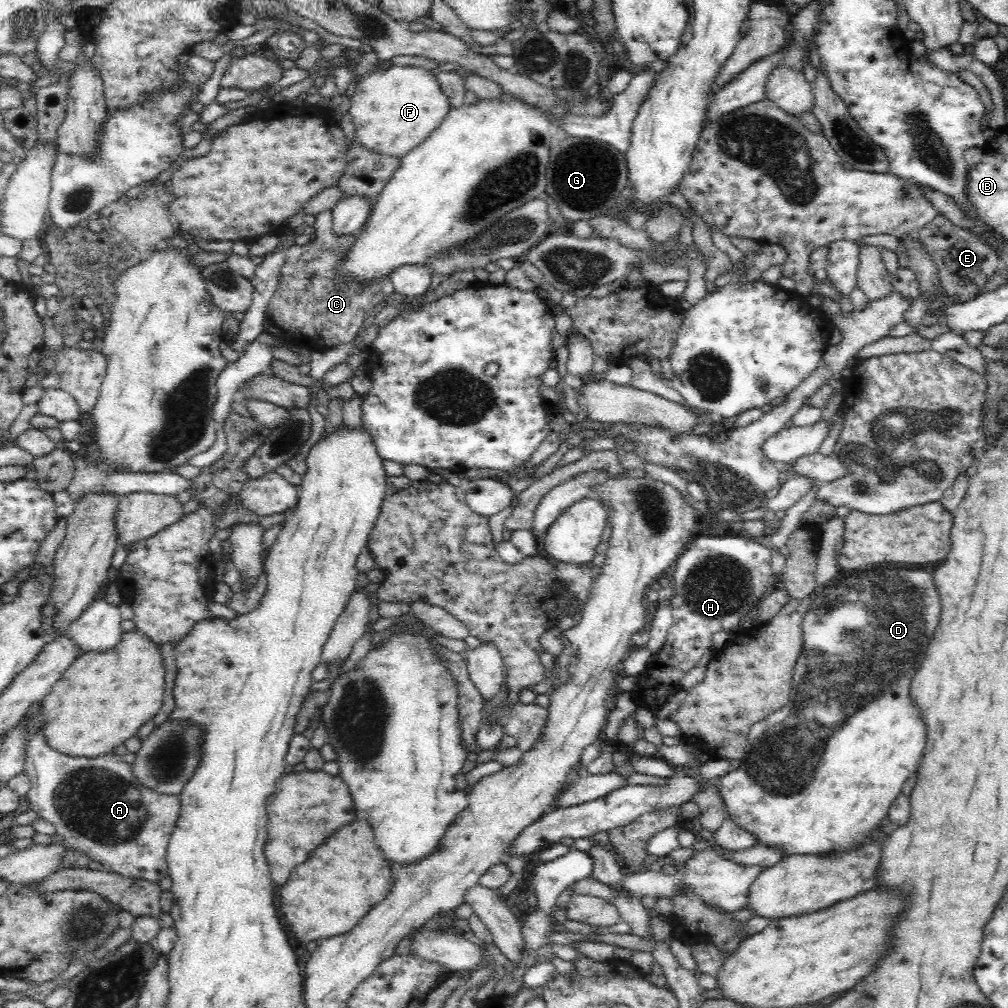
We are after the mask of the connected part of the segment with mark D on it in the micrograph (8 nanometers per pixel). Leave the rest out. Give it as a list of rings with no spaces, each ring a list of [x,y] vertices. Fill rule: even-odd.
[[[880,563],[874,568],[872,565],[846,572],[834,584],[821,584],[814,588],[813,594],[808,598],[810,602],[802,616],[802,652],[796,658],[791,684],[791,698],[786,706],[776,712],[770,713],[764,720],[759,720],[750,729],[747,740],[748,748],[736,770],[730,770],[719,779],[719,791],[724,799],[727,814],[740,828],[754,834],[759,844],[766,846],[779,846],[788,855],[800,854],[828,854],[828,852],[842,852],[862,844],[872,832],[878,828],[874,826],[888,814],[888,806],[898,798],[904,782],[916,772],[922,762],[922,752],[927,743],[927,732],[921,710],[913,703],[910,696],[910,685],[914,675],[926,656],[926,649],[934,636],[935,628],[939,625],[941,614],[941,600],[933,583],[932,573],[924,569],[910,569],[906,567],[884,567]]]

